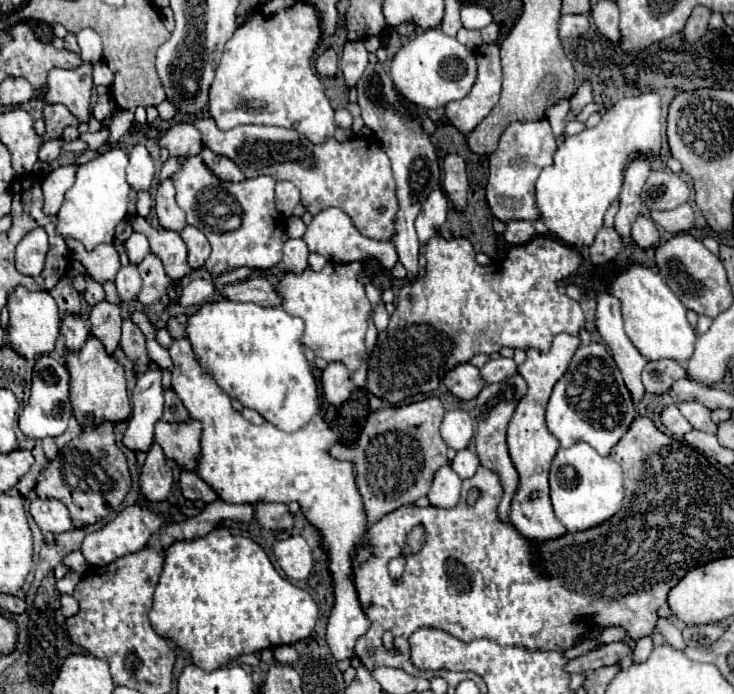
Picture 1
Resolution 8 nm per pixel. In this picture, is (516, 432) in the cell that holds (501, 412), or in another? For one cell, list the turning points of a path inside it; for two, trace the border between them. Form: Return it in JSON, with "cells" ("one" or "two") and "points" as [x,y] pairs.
{"cells":"two","points":[[519,472],[515,469],[515,464],[511,461],[511,456],[509,455],[506,430],[519,401],[527,392],[528,387],[525,381]]}

